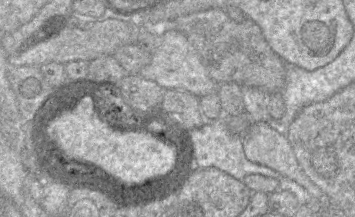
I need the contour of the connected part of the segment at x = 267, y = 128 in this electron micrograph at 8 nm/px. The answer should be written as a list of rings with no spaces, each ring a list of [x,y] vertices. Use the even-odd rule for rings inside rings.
[[[253,123],[249,127],[242,136],[246,158],[253,163],[269,167],[298,183],[314,200],[322,198],[324,193],[305,175],[290,142],[275,123]]]

